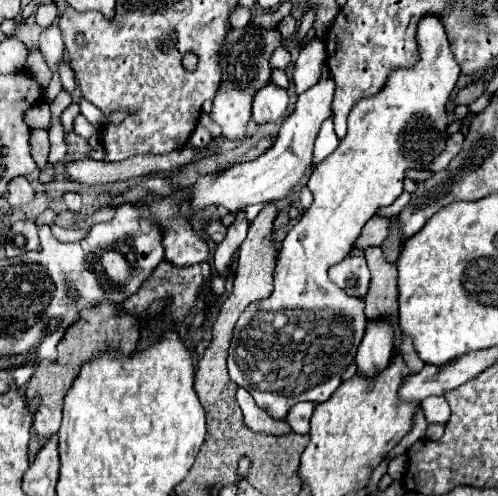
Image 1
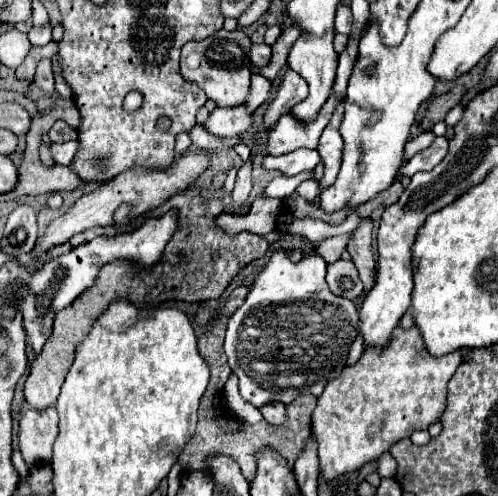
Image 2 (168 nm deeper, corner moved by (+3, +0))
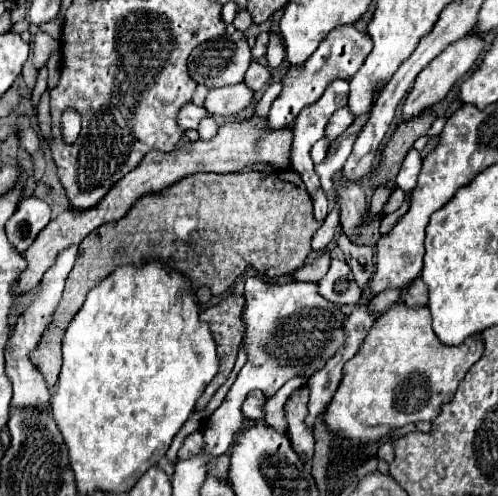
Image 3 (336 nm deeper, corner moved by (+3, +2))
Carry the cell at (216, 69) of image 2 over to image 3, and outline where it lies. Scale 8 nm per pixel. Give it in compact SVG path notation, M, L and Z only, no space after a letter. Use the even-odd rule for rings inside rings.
M236 30L232 36L220 36L220 38L214 38L210 42L196 46L188 58L188 72L194 82L206 84L208 88L218 88L218 86L242 82L250 62L252 62L252 54L250 54L248 42L244 34Z

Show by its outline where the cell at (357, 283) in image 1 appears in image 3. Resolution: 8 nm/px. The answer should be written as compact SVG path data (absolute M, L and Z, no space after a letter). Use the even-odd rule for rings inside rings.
M332 260L328 274L318 282L318 292L322 298L328 298L328 302L334 302L336 306L358 304L362 298L352 270L342 260Z

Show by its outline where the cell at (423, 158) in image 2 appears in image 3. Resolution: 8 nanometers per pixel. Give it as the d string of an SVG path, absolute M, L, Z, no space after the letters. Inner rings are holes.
M410 150L406 160L402 162L402 168L398 172L398 178L396 178L396 184L404 190L404 192L410 192L414 186L416 186L416 176L420 172L420 166L422 166L422 158L416 150Z

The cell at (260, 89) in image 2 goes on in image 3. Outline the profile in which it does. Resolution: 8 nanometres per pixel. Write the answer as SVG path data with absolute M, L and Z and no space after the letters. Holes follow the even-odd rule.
M240 82L238 86L214 88L214 90L208 90L204 108L210 114L232 116L232 114L238 114L244 108L248 108L248 104L252 102L252 96L254 96L254 92L250 88L246 88L244 82Z

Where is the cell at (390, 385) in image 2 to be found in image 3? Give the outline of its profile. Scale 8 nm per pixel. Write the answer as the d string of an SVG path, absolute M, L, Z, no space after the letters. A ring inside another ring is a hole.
M398 302L384 312L368 332L360 352L344 368L344 378L326 408L326 424L350 442L376 442L406 424L432 420L452 400L460 380L482 356L482 334L462 346L442 346L430 326L426 306L410 308Z

